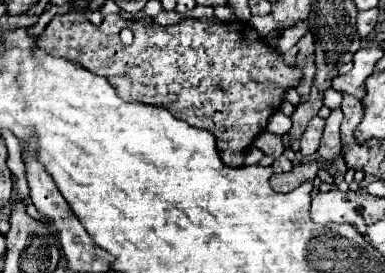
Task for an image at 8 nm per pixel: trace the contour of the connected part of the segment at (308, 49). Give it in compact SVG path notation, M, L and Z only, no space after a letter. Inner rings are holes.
M307 32L289 52L283 54L283 60L287 64L299 66L303 70L303 78L297 86L297 92L301 96L307 96L309 88L313 84L313 78L315 78L315 42L313 42L313 34Z

